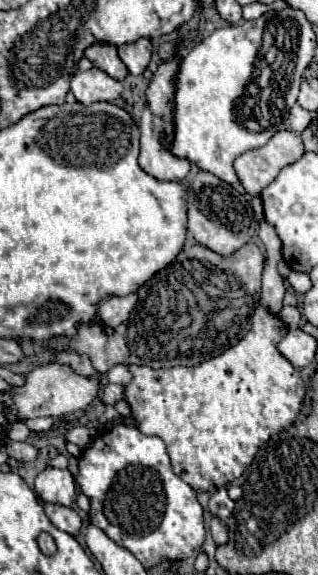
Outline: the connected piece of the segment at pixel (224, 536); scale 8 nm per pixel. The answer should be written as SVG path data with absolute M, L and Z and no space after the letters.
M212 517L210 533L212 533L212 539L214 539L216 543L226 543L226 541L228 541L228 531L226 531L226 527L220 523L220 519L216 519L216 517Z

